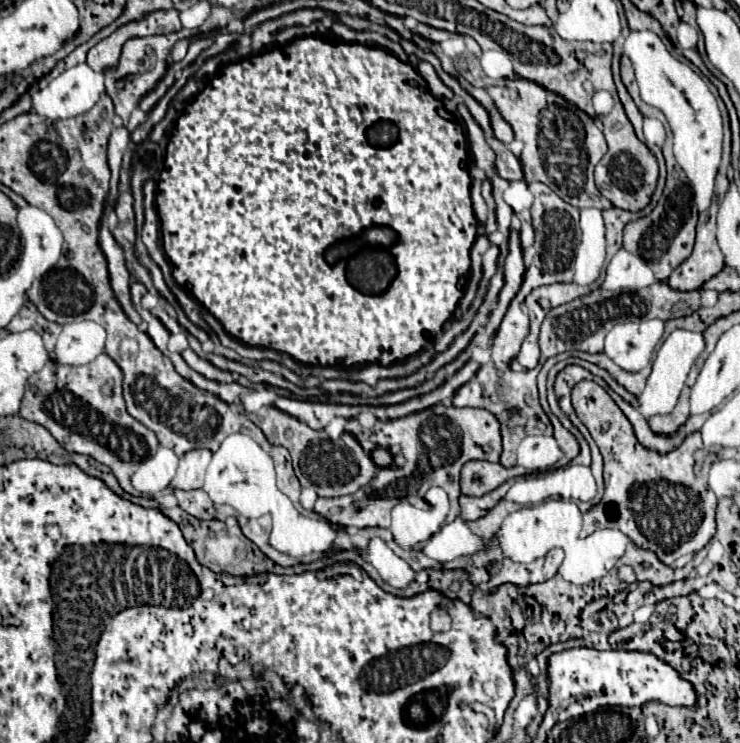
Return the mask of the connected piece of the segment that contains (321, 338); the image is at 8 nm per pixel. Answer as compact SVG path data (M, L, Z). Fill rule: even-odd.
M305 36L305 38L295 38L289 44L285 44L281 48L275 48L271 52L261 52L261 54L245 58L245 60L241 60L237 64L225 66L217 74L217 78L213 78L209 82L209 86L203 92L199 92L199 96L193 98L193 102L185 108L187 112L183 112L179 116L175 132L173 132L169 144L167 144L167 154L165 154L167 162L165 162L165 168L163 168L159 184L157 184L159 192L157 192L155 204L157 204L159 218L161 218L163 248L165 248L165 254L169 256L169 262L171 262L173 268L173 278L183 288L187 288L213 316L217 316L217 320L223 324L223 328L233 338L237 338L237 340L241 340L243 344L249 344L249 346L261 346L261 348L271 348L271 350L277 350L277 352L285 352L285 354L293 356L301 364L309 364L309 366L333 366L333 368L343 368L343 366L349 368L349 366L355 366L355 364L391 366L391 364L401 362L401 360L405 360L409 356L415 356L419 350L423 350L443 330L443 324L453 316L453 312L455 312L455 308L457 308L457 304L459 304L459 300L463 296L461 280L467 278L467 274L469 274L469 266L471 266L469 252L471 252L471 246L473 246L473 242L477 238L477 218L473 214L473 204L471 204L471 194L469 194L471 176L469 176L469 170L467 170L467 164L465 164L465 162L469 162L467 140L465 140L463 130L455 122L445 120L439 114L441 108L443 108L443 104L429 94L427 82L409 64L403 64L397 56L393 56L391 52L387 52L383 48L371 48L371 46L363 46L363 44L347 44L347 42L341 42L341 40L325 40L321 36ZM369 226L389 226L389 228L387 230L375 228L375 230L369 230L369 234L367 232L361 234L361 230L365 230ZM395 242L399 242L397 244L397 254L401 252L399 258L403 260L403 264L399 264L399 266L403 266L403 276L397 276L395 254L393 254Z

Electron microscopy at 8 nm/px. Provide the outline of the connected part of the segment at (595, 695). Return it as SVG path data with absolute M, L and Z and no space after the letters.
M571 648L559 654L551 654L547 662L549 674L549 700L561 700L561 720L581 716L593 712L601 707L635 707L657 700L669 706L693 706L695 704L695 690L689 682L681 680L679 674L657 656L649 652L623 652L623 650L609 650L599 652L591 648Z

